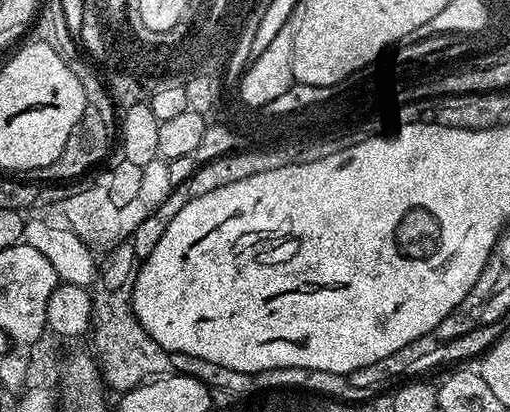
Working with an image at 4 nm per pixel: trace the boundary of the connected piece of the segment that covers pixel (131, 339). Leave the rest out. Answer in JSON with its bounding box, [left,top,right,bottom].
[91,240,169,395]

